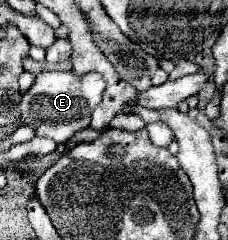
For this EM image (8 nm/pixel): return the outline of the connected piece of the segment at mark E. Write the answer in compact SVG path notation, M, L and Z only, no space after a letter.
M46 71L36 75L30 91L22 95L20 111L22 125L30 125L38 137L54 139L56 143L66 143L78 131L90 125L90 117L94 107L102 101L104 81L98 73L88 73L86 77L78 77L72 71Z

